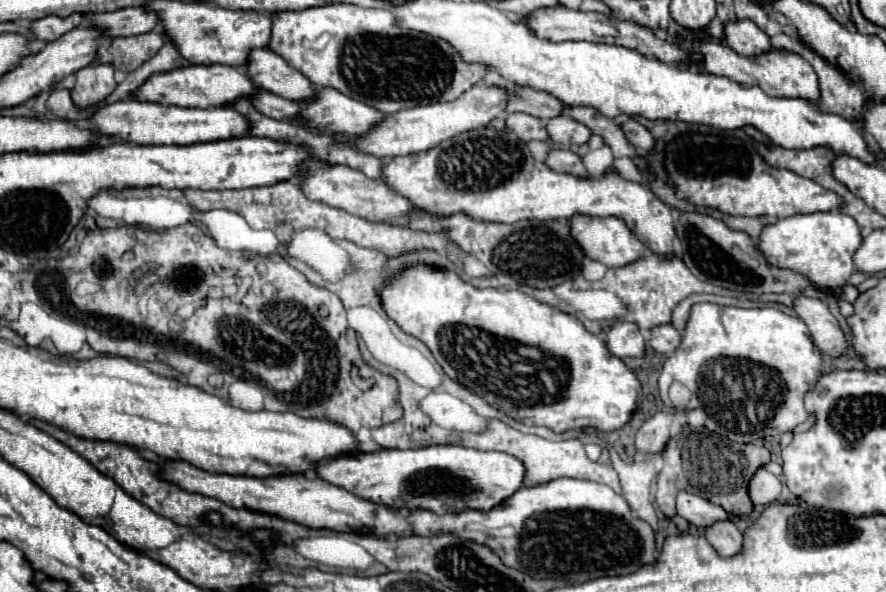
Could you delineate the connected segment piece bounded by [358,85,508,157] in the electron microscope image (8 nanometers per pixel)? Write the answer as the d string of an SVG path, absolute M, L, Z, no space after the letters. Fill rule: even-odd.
M474 85L472 89L462 93L456 101L412 107L390 115L386 123L378 123L374 131L368 131L366 135L360 137L362 143L358 143L358 149L374 157L398 157L398 155L430 151L438 147L442 141L452 139L464 131L484 129L496 117L506 115L506 105L508 105L508 91L504 87Z

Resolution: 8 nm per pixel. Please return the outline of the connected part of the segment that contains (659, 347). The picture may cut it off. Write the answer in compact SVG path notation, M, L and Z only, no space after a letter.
M670 323L656 325L650 329L650 341L648 343L654 351L670 355L670 353L674 353L674 349L680 343L680 333Z

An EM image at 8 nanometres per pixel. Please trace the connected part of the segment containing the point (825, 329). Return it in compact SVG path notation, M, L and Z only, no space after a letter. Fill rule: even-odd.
M796 295L794 311L808 325L812 341L822 353L838 357L846 351L848 343L844 339L844 333L838 321L832 317L826 303L822 303L820 299L808 299L804 295Z

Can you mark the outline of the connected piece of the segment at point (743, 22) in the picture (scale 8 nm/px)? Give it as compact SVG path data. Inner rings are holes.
M736 19L724 25L726 45L738 51L738 55L758 55L758 51L770 51L768 35L750 19Z

